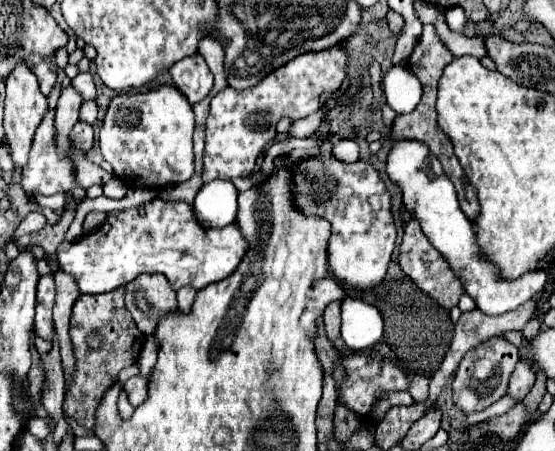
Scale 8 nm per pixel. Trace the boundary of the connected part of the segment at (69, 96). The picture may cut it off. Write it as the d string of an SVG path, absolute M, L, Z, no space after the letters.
M76 65L66 67L66 75L70 77L70 85L66 89L62 89L62 95L60 95L58 105L56 105L56 129L58 129L58 141L56 143L64 155L70 155L70 151L72 151L70 141L66 137L72 131L72 125L78 121L78 111L80 111L80 105L84 101L82 95L72 87L72 79L78 73L80 71Z

